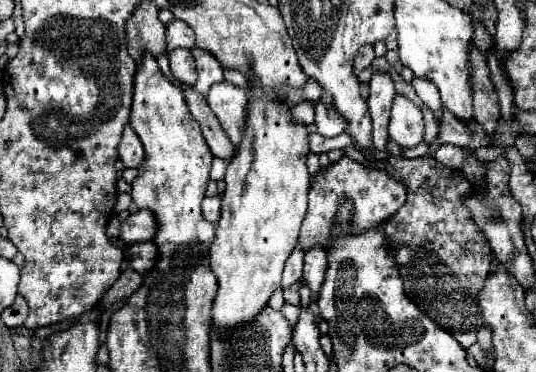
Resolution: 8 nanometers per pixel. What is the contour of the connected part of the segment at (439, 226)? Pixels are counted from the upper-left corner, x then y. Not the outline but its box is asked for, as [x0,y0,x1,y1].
[381,157,493,349]

